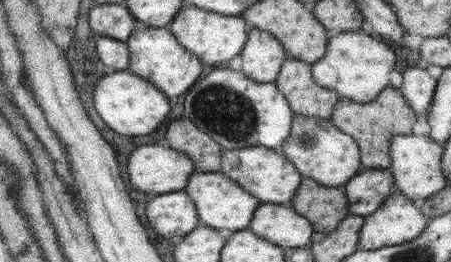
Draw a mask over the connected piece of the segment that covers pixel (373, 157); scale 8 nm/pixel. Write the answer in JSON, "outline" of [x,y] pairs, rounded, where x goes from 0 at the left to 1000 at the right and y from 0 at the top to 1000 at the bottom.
{"outline":[[[860,324],[816,393],[789,393],[774,374],[754,374],[738,401],[738,427],[727,450],[738,477],[780,534],[798,565],[796,603],[803,641],[860,641],[867,626],[863,546],[878,515],[911,515],[920,466],[920,424],[900,393],[889,347]]]}

